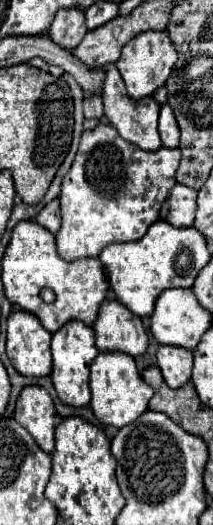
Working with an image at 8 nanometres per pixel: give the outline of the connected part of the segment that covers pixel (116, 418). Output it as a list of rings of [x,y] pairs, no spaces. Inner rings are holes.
[[[101,352],[91,366],[91,408],[97,420],[105,426],[121,428],[135,422],[153,396],[153,388],[143,382],[135,360],[123,352]]]

